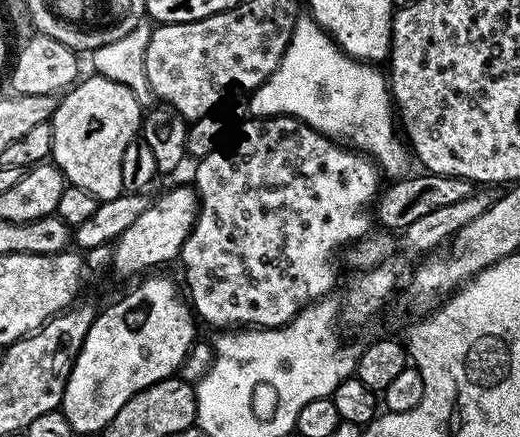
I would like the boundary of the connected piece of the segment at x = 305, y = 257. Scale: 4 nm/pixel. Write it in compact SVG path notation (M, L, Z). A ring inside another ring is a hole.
M270 115L267 117L248 117L240 128L233 130L221 142L220 146L205 155L195 164L196 183L194 190L198 196L196 224L186 237L178 256L178 263L184 266L184 283L190 306L201 320L205 319L216 329L247 329L249 327L281 327L305 307L316 303L319 299L331 296L332 286L336 283L336 263L332 260L332 251L363 238L369 234L370 204L377 198L376 171L378 167L369 156L355 150L343 151L339 142L333 141L321 131L315 131L311 125L292 115Z

